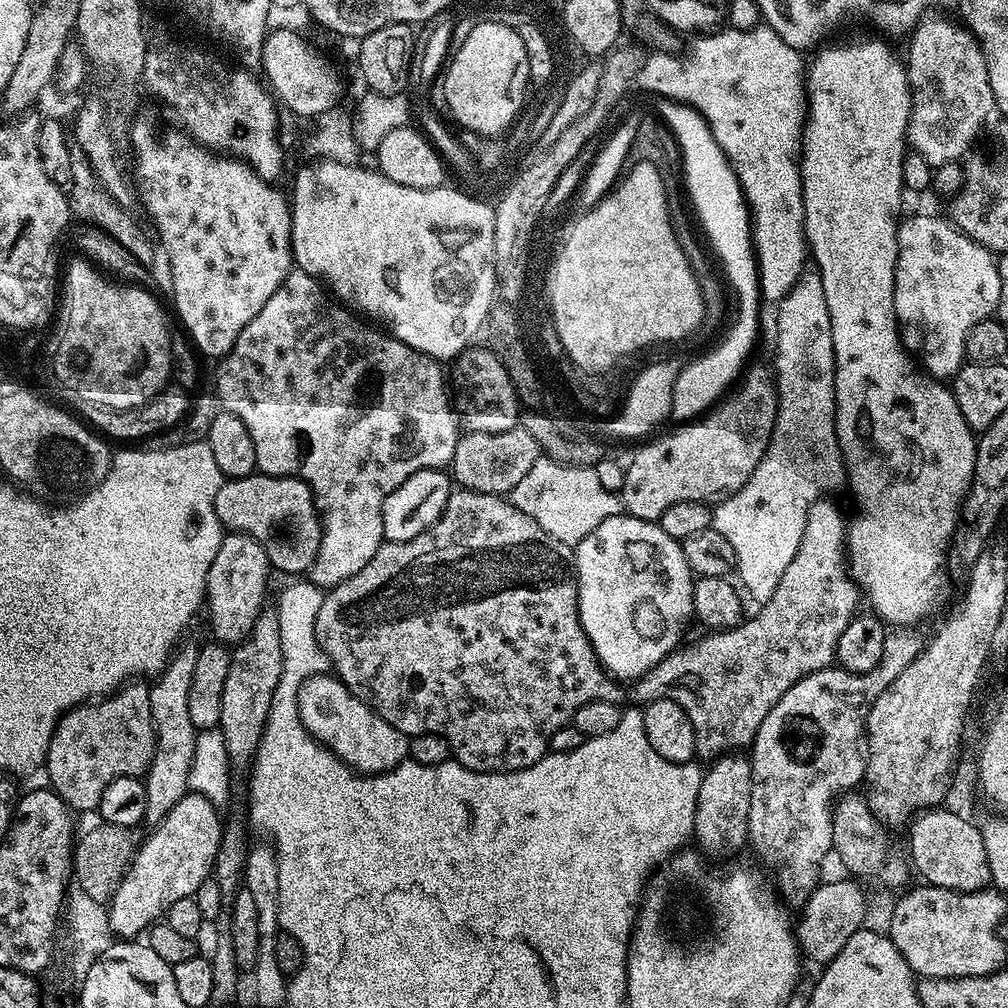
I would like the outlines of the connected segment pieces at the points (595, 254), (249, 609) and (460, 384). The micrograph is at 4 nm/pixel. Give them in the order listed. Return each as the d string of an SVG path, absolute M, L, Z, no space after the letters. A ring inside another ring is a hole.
M632 164L619 183L597 201L594 215L570 230L570 238L562 246L560 264L552 275L552 305L554 326L560 327L562 342L568 345L568 352L575 360L601 367L620 356L620 352L636 348L636 344L648 344L648 340L678 342L699 329L704 312L703 296L671 228L667 191L662 174L654 165Z
M228 532L221 539L218 554L208 571L206 589L206 612L212 623L212 632L217 641L225 646L235 646L250 634L258 614L266 606L264 595L268 592L268 572L270 565L266 550L241 532Z
M469 346L456 357L451 368L450 388L454 393L454 411L464 432L502 434L502 430L517 427L522 405L506 366L492 353L491 348Z

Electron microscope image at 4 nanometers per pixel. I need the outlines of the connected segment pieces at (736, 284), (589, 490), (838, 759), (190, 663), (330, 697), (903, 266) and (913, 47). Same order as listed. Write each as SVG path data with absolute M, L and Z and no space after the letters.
M661 99L659 104L659 115L672 131L672 137L676 139L676 146L680 150L682 184L688 187L688 196L692 199L691 211L706 237L707 247L714 253L722 269L727 287L736 292L738 300L736 321L729 326L728 333L705 356L698 357L693 364L685 363L674 382L671 419L691 422L705 415L737 383L744 364L746 366L749 363L748 358L760 330L762 295L758 262L753 249L752 220L738 178L732 172L732 165L699 112L674 100Z
M541 458L537 464L530 466L530 474L526 474L526 478L522 478L522 482L518 482L518 486L514 486L510 499L513 506L522 510L522 514L534 518L534 522L538 522L538 526L542 526L542 530L546 530L546 534L550 534L550 538L558 538L558 542L569 546L580 544L582 538L586 538L586 534L590 534L598 526L602 526L602 522L606 518L621 515L622 512L619 495L615 492L608 492L606 486L602 486L602 482L598 482L595 468L575 468L565 464L555 464L547 458Z
M896 626L886 638L882 658L878 666L869 672L848 672L839 666L829 666L794 682L782 698L762 718L758 734L750 745L752 762L752 785L750 786L750 818L748 819L747 843L756 851L756 856L776 872L780 888L796 903L803 905L810 893L821 883L820 867L824 859L832 852L832 813L834 805L841 794L853 791L855 784L864 779L864 762L866 759L862 741L866 736L866 721L870 706L918 658L924 649L926 632L920 626Z
M195 643L186 644L177 647L176 651L169 656L168 665L151 681L148 689L150 708L156 727L156 753L149 762L148 771L143 777L146 786L144 819L152 826L159 824L161 818L189 791L188 779L198 729L190 722L188 698L190 682L194 678L194 662L198 648Z
M321 674L302 682L298 690L298 714L308 733L327 744L330 751L357 774L388 772L408 759L410 737L390 726L370 705L363 704L335 675Z
M912 216L901 219L898 258L894 278L896 323L905 348L927 375L941 381L955 376L966 362L966 338L978 322L989 319L999 309L1002 282L997 257L961 232L951 220L940 216Z
M944 14L925 15L907 41L906 67L912 90L908 143L911 151L922 154L933 166L954 164L961 159L959 156L967 157L968 147L996 108L988 63L978 38L971 28L947 18L952 19Z

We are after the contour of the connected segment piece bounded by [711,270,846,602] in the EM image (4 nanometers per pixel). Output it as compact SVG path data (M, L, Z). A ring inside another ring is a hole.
M804 270L801 273L794 287L785 294L783 300L779 301L777 307L780 309L776 312L776 364L774 363L776 421L774 422L774 430L772 431L772 437L768 443L766 454L762 454L754 474L750 474L750 482L746 482L746 486L742 486L742 490L730 494L725 500L719 501L712 508L711 527L714 530L718 530L718 534L722 534L722 538L726 538L726 542L730 542L730 546L734 546L734 556L736 558L735 571L737 573L740 572L741 581L739 580L739 583L742 585L743 591L747 595L749 592L756 599L756 602L769 600L774 594L774 590L778 590L778 582L782 582L782 574L786 574L794 554L798 554L798 542L802 542L802 530L806 530L806 514L813 502L827 497L829 494L836 494L832 492L838 491L840 487L843 489L846 484L844 455L836 437L836 359L834 358L834 342L832 341L832 331L830 330L830 314L826 310L826 294L822 290L819 271L811 271Z

